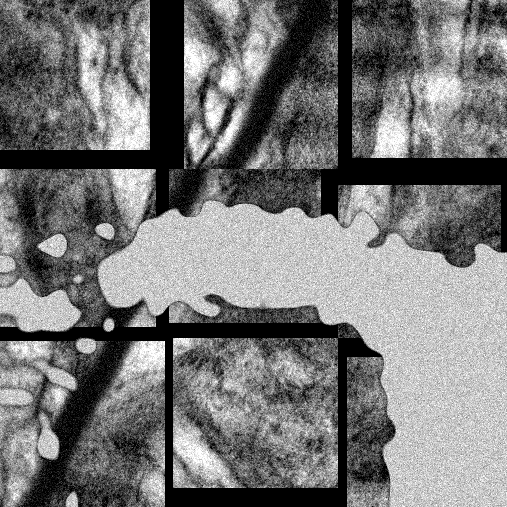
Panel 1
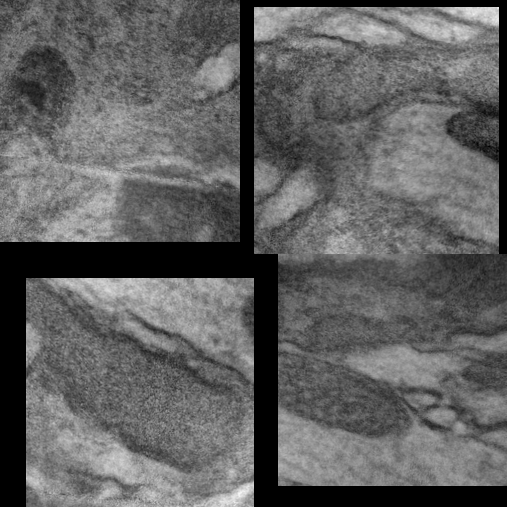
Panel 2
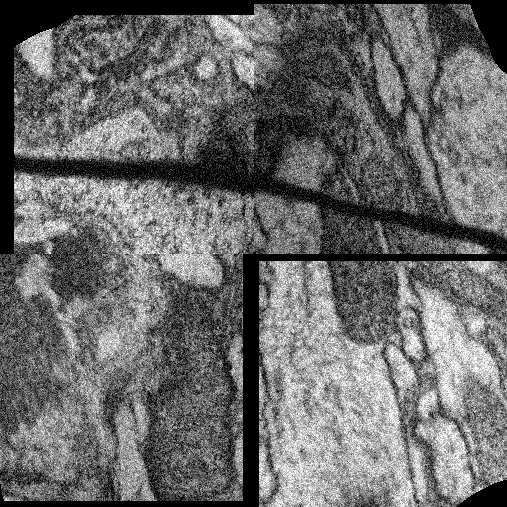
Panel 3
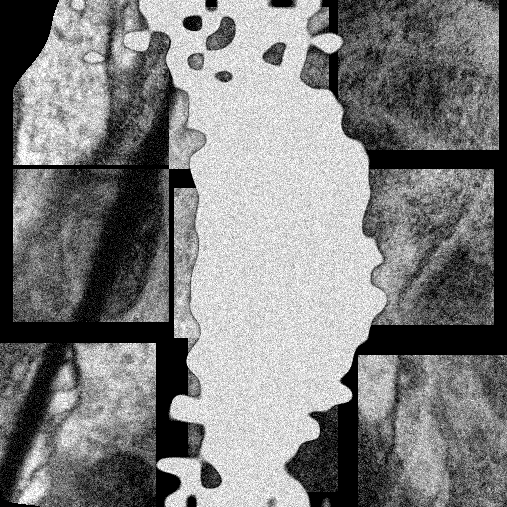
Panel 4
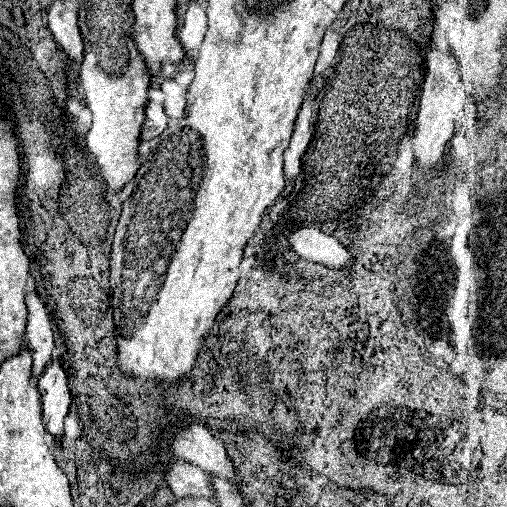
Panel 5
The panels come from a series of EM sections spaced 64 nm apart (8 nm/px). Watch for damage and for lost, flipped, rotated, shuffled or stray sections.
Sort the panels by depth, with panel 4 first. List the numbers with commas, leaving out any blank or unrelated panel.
4, 1, 2, 5, 3

